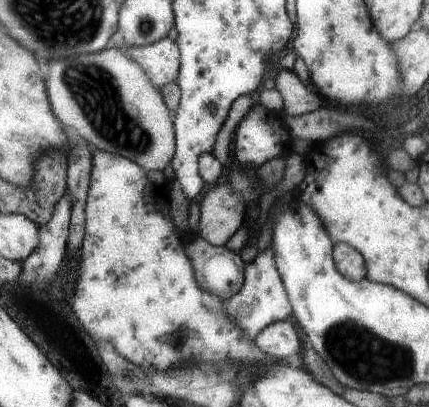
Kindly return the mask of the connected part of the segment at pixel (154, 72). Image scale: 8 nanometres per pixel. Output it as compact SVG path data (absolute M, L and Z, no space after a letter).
M168 37L145 46L128 47L127 53L146 71L147 78L161 89L165 84L177 81L181 69L181 49Z

